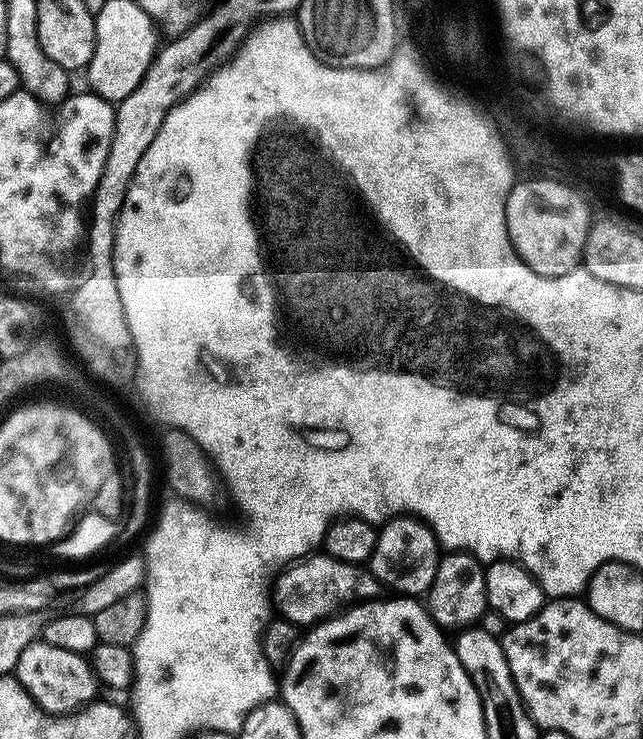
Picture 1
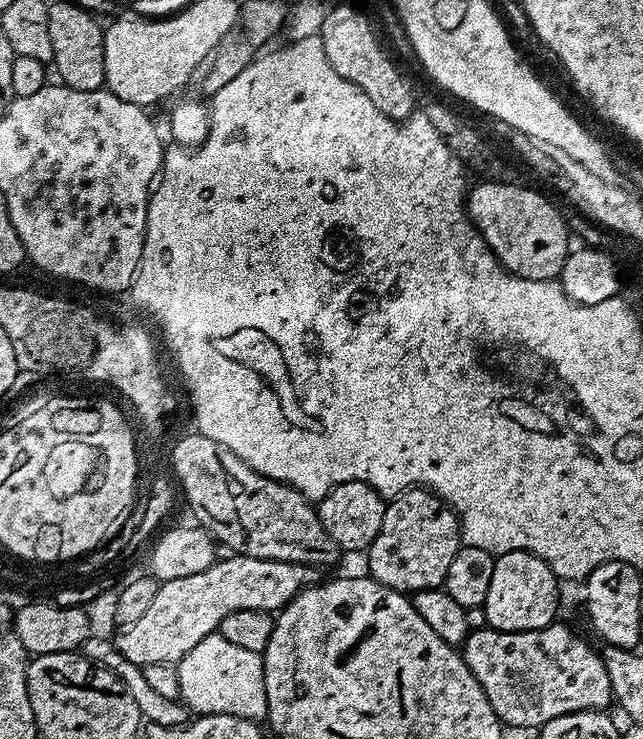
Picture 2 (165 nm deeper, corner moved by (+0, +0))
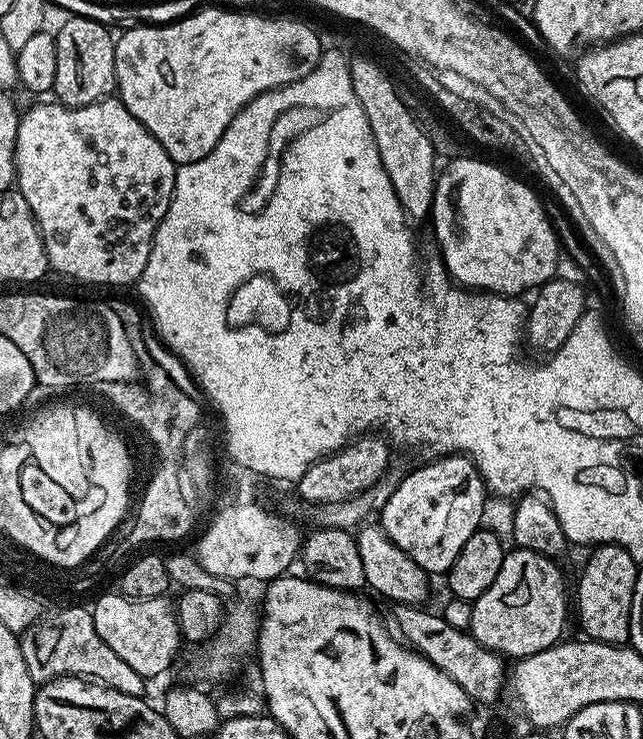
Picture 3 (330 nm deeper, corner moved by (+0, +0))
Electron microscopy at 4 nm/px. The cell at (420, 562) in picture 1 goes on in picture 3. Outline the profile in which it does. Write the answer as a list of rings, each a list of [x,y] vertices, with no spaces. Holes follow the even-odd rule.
[[[453,454],[429,459],[428,464],[421,468],[416,468],[413,472],[404,472],[400,478],[400,485],[390,494],[390,502],[378,514],[378,523],[383,528],[385,534],[422,570],[429,574],[446,574],[454,566],[458,554],[462,554],[462,546],[470,542],[472,535],[481,531],[484,520],[484,496],[486,497],[486,485],[484,479],[480,477],[480,472],[469,456]]]

